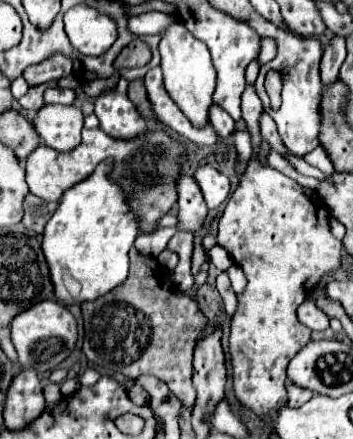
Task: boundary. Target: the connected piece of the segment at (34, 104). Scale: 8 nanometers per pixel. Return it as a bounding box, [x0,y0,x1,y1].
[18,85,48,111]

